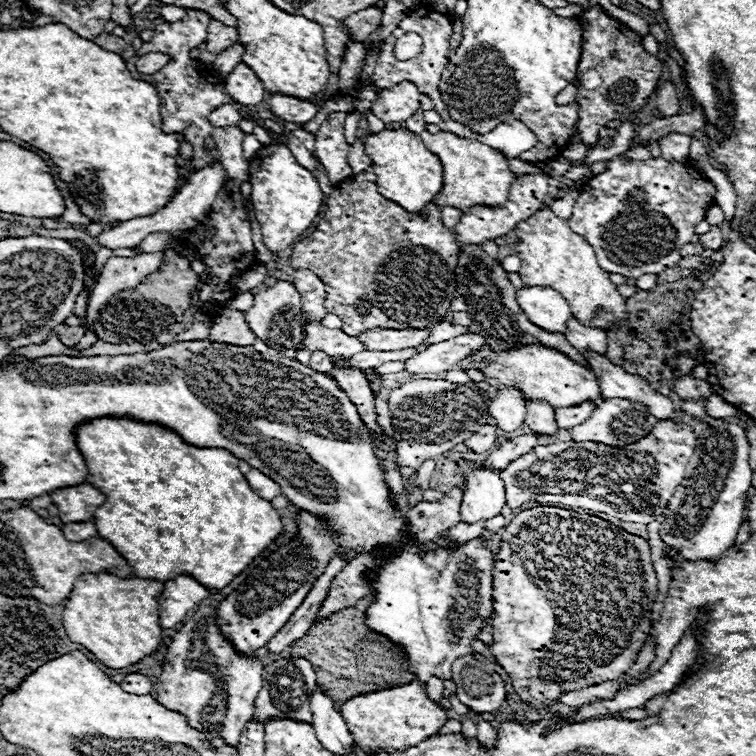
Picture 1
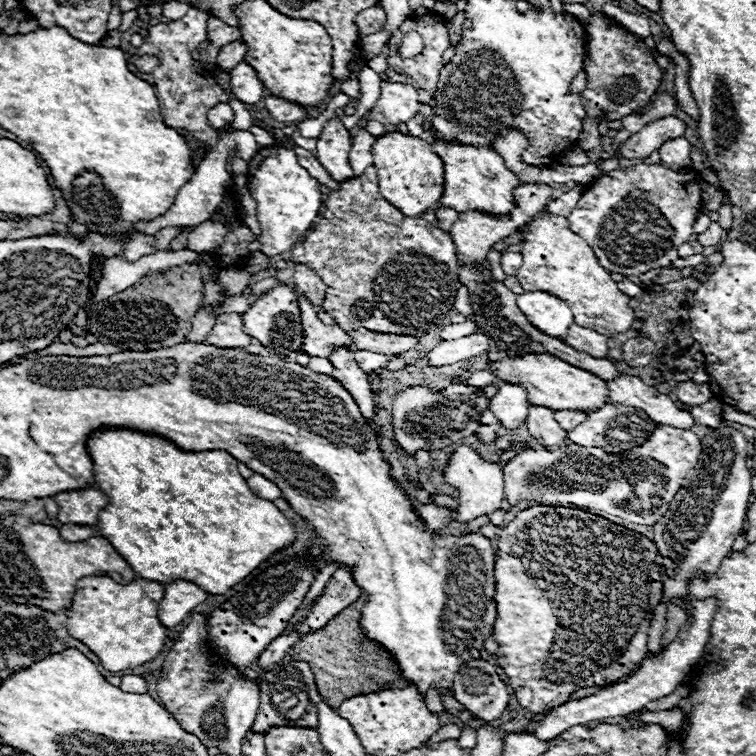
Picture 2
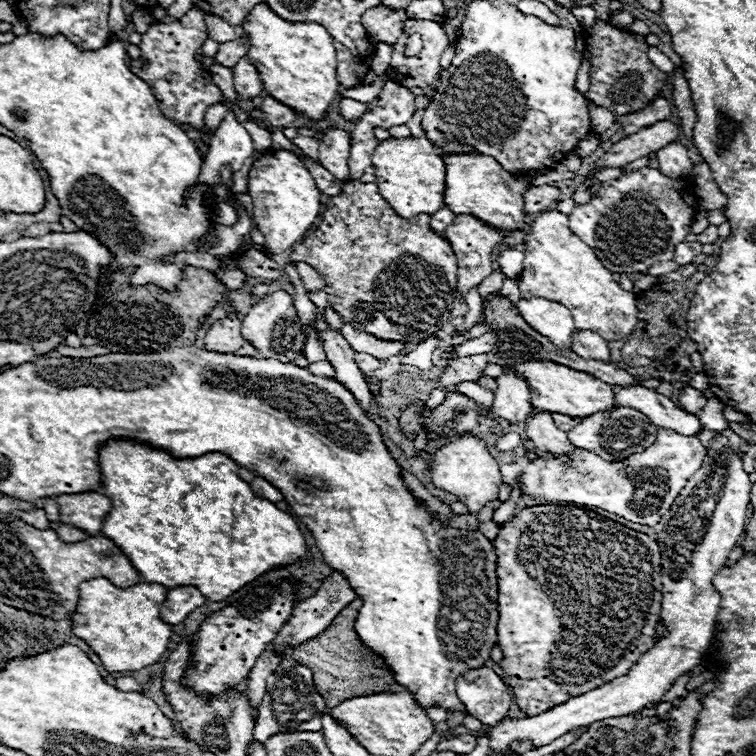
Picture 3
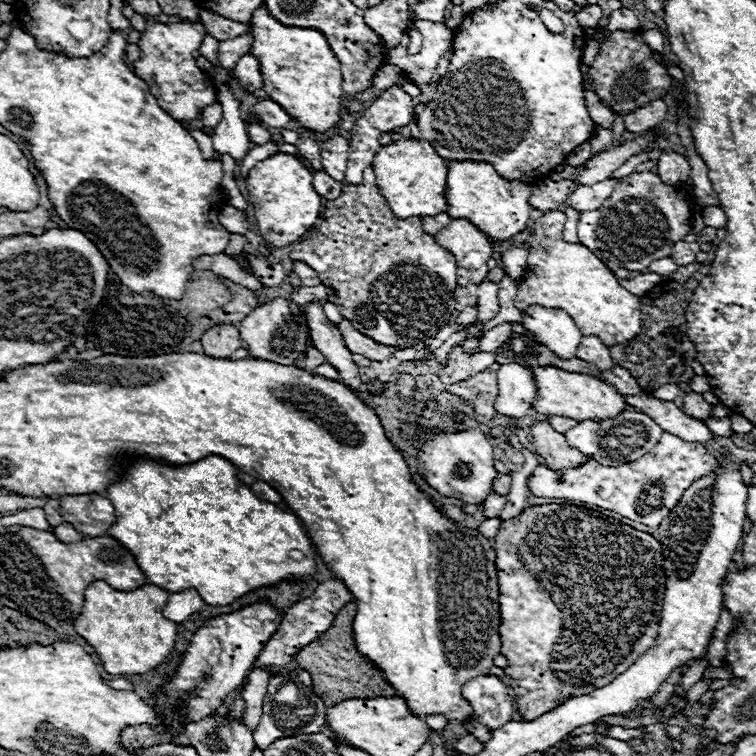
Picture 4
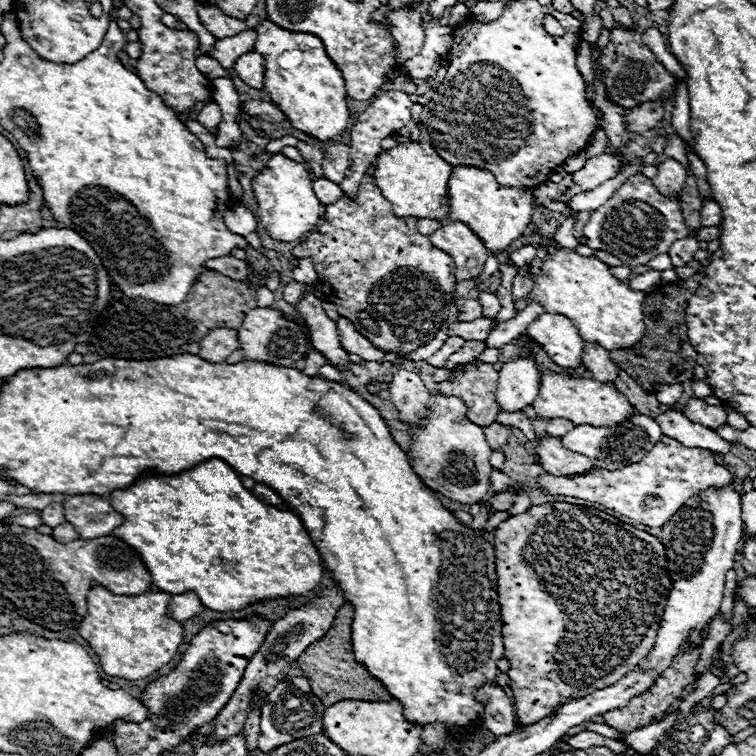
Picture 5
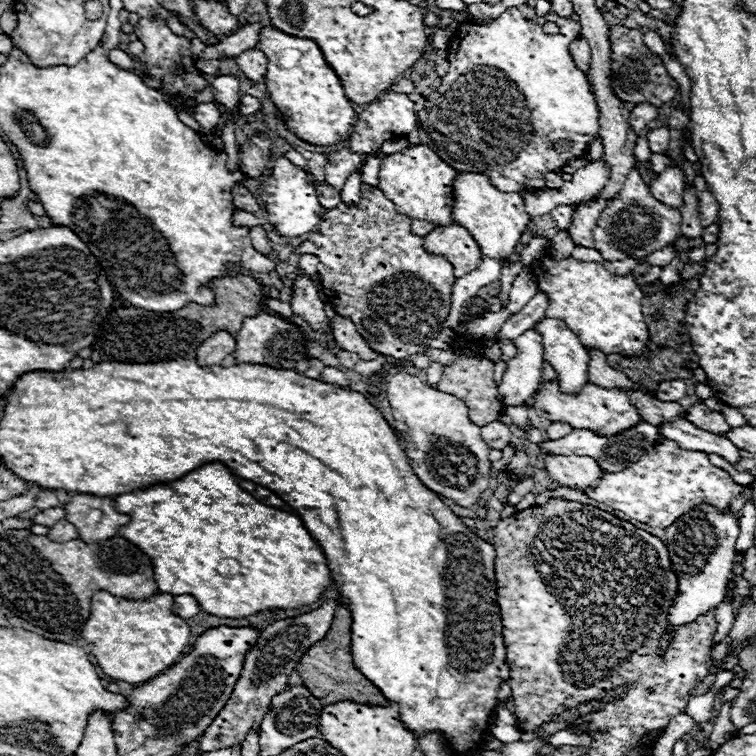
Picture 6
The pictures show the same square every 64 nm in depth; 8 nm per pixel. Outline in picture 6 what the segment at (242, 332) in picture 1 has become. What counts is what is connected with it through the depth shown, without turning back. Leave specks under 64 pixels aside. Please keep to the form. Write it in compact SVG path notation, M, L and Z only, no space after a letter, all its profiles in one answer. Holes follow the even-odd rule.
M216 332L198 346L196 360L200 366L214 366L224 360L224 356L236 350L236 338L226 332Z

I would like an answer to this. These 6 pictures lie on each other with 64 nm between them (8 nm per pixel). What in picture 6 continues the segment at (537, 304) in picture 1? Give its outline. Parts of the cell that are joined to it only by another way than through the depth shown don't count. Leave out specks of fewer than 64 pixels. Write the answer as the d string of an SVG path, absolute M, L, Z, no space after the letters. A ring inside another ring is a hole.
M544 316L536 326L542 336L544 358L558 372L560 388L576 394L588 382L588 350L580 344L578 336L568 330L566 322Z

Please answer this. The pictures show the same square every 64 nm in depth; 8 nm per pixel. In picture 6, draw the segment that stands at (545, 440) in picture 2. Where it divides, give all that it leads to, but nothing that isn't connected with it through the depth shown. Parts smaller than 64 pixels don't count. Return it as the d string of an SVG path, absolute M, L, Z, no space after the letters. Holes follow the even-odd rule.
M546 454L544 464L546 464L546 472L554 480L554 484L568 486L574 490L582 490L586 486L596 484L596 478L602 474L602 468L590 456Z

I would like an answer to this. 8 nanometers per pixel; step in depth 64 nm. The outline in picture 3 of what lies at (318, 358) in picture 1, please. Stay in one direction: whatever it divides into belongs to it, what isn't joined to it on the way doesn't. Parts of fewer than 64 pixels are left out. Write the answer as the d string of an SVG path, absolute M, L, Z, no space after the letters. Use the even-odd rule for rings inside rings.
M328 360L312 362L312 364L308 364L308 370L312 374L316 374L316 376L330 376L330 378L334 378L334 368L332 368L332 364Z

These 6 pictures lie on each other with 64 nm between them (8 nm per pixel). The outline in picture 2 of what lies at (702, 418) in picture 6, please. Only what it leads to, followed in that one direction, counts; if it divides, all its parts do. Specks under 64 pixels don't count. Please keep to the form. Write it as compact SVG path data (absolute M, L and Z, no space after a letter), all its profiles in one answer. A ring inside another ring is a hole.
M692 380L678 382L674 394L686 406L700 406L700 404L704 404L712 398L712 392L710 392L708 384L694 384Z

